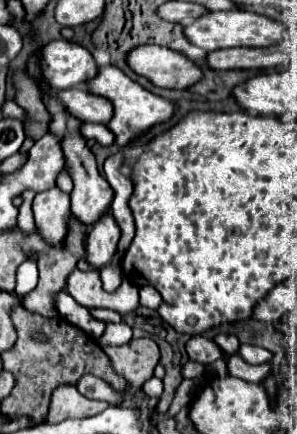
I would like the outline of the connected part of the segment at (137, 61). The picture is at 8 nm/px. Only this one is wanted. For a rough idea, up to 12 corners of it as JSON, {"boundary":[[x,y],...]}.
{"boundary":[[139,45],[127,65],[157,87],[185,89],[201,69],[163,45]]}

